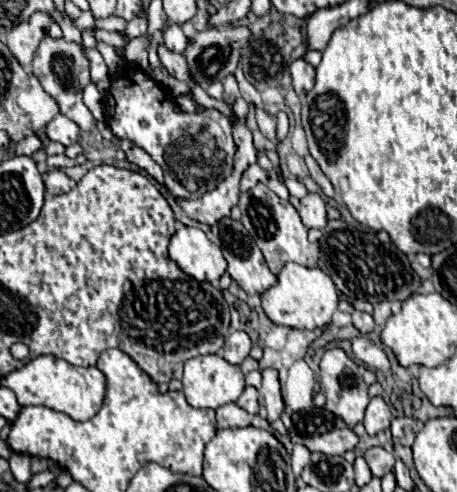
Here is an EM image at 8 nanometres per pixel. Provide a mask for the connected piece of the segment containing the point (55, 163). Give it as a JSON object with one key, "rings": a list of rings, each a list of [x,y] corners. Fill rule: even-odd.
{"rings":[[[60,154],[60,156],[48,156],[46,164],[48,164],[48,168],[64,168],[64,166],[74,166],[74,164],[80,164],[80,162],[85,161],[86,157],[83,154],[80,154],[75,159],[66,158],[64,154]]]}

